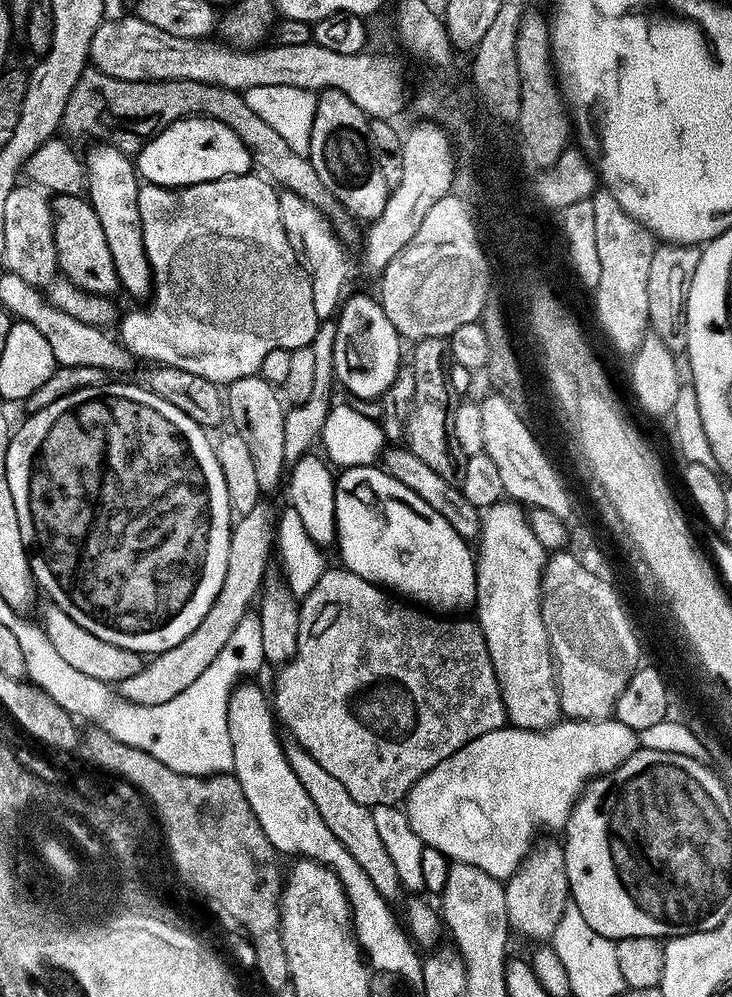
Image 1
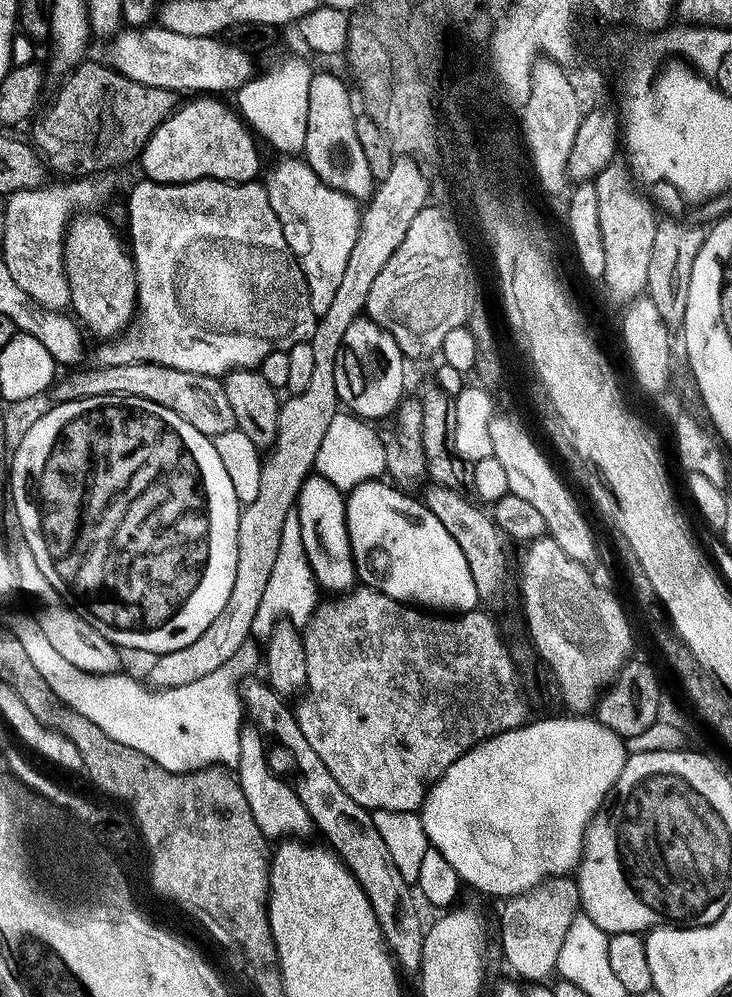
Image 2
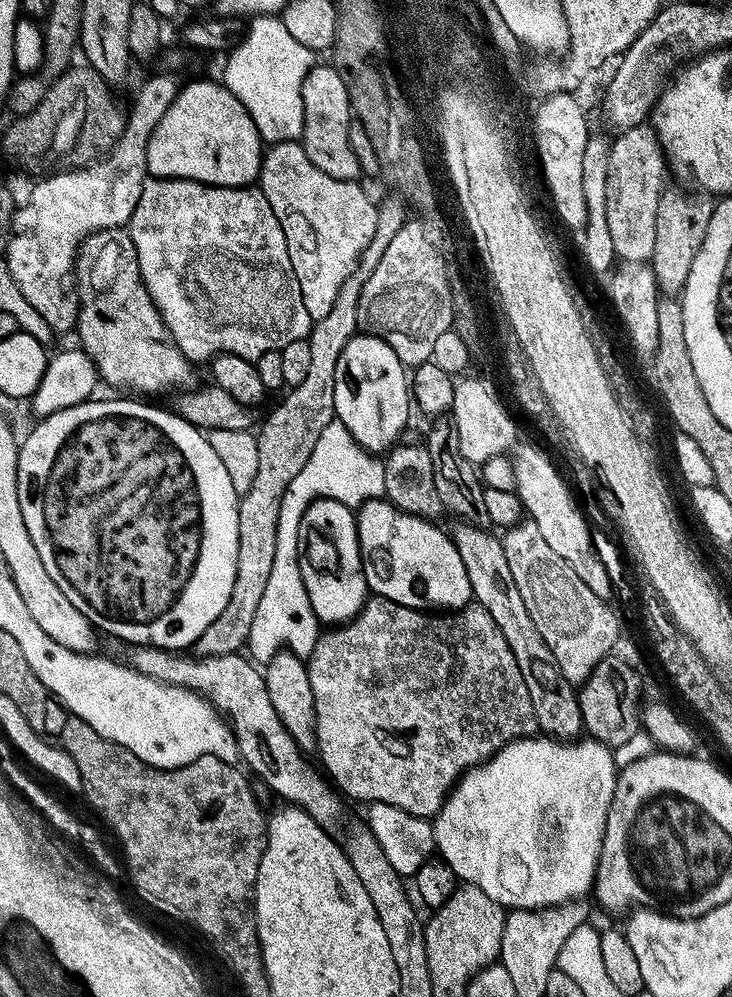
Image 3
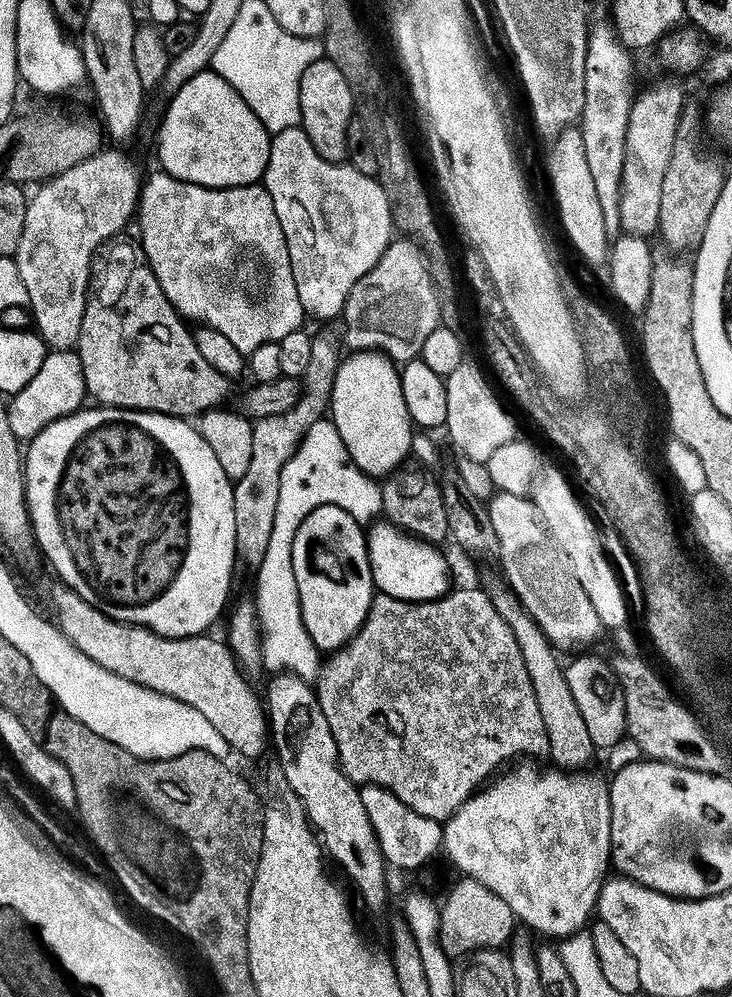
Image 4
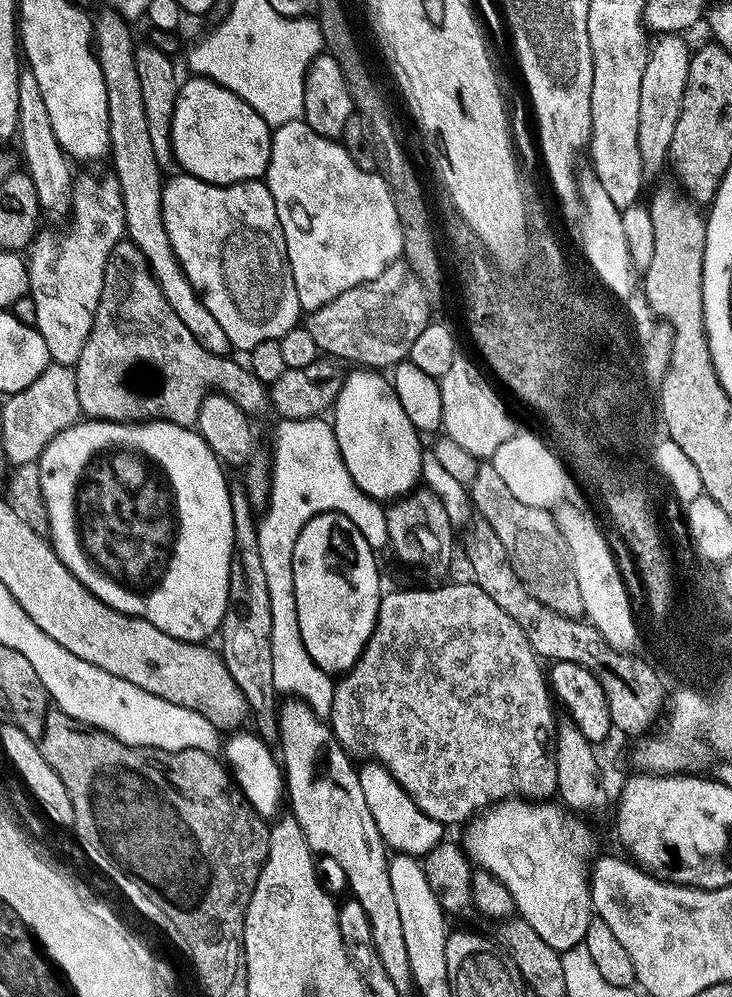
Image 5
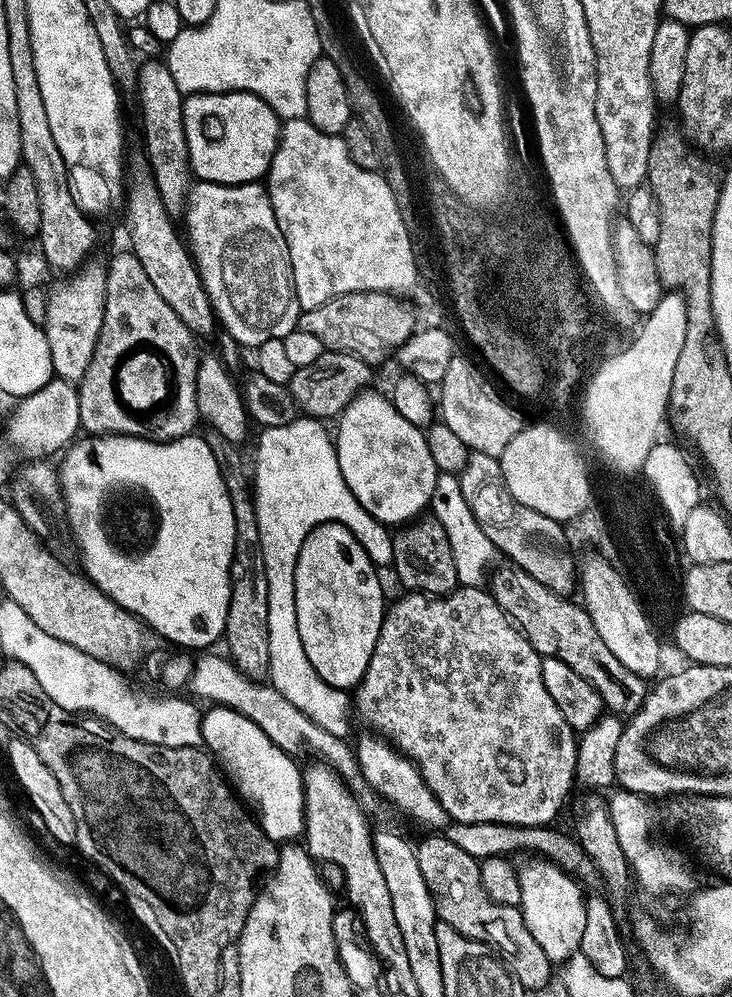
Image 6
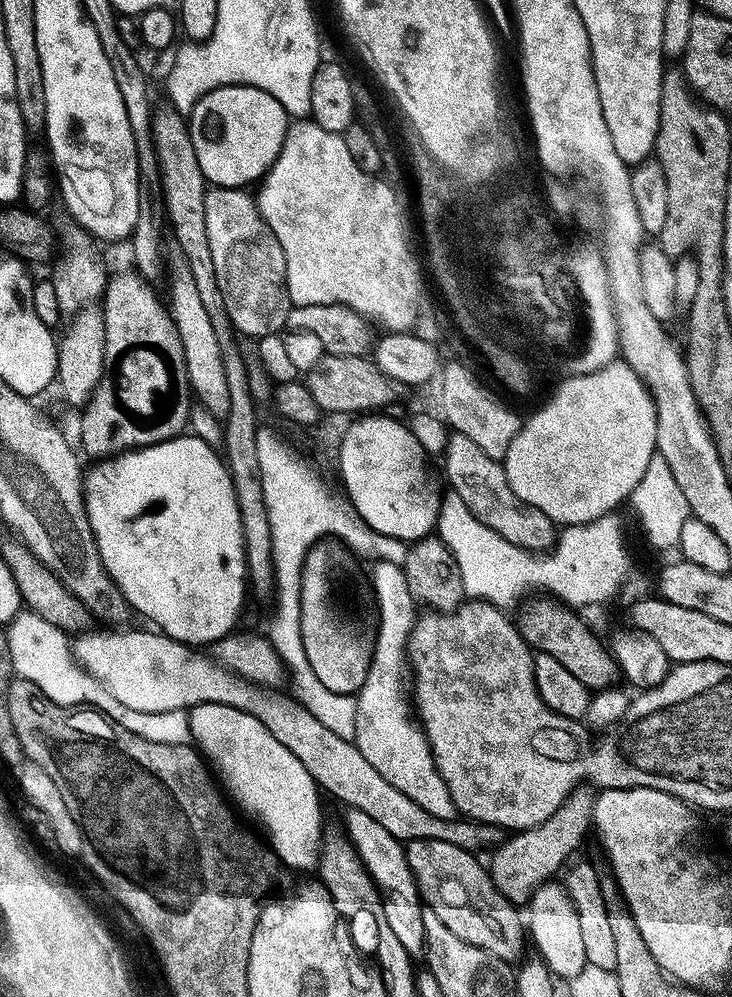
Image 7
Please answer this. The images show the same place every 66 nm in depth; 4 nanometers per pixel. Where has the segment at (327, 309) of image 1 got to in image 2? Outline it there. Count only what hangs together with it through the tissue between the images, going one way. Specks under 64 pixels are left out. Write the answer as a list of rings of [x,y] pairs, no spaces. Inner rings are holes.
[[[280,159],[269,170],[264,189],[270,198],[270,206],[274,206],[274,214],[278,214],[282,234],[286,234],[286,242],[306,278],[310,306],[314,306],[314,314],[319,317],[326,314],[334,293],[342,283],[342,273],[346,271],[350,250],[354,250],[354,242],[358,238],[362,208],[352,197],[322,182],[307,160]]]

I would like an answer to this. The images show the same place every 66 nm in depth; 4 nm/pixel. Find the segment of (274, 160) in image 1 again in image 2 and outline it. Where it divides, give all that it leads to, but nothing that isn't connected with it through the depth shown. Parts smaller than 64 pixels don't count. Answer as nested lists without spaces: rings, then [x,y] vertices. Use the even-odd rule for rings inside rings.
[[[90,60],[81,61],[74,71],[59,83],[61,84],[50,109],[43,118],[32,128],[30,137],[33,147],[40,152],[45,163],[62,172],[64,176],[69,175],[71,168],[73,173],[84,176],[94,176],[108,168],[120,166],[130,161],[132,163],[139,157],[144,144],[152,136],[153,130],[157,128],[168,116],[176,110],[180,98],[177,93],[162,90],[161,87],[142,86],[134,83],[132,79],[126,78],[114,68],[102,65]]]

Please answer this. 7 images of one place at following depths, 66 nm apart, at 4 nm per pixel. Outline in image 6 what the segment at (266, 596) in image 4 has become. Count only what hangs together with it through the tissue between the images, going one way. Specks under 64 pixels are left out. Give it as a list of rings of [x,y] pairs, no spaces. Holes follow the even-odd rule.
[[[297,418],[286,426],[274,426],[263,429],[256,444],[256,478],[254,474],[254,501],[257,524],[260,531],[260,556],[264,563],[267,583],[269,610],[269,683],[300,712],[312,720],[320,728],[330,734],[345,739],[350,728],[350,698],[345,690],[332,687],[318,676],[310,659],[306,658],[305,647],[298,636],[297,611],[295,610],[295,563],[298,562],[299,551],[302,550],[306,538],[319,524],[341,523],[352,531],[357,539],[363,541],[366,554],[377,566],[391,565],[393,533],[385,525],[378,523],[354,498],[350,486],[346,486],[346,478],[342,478],[342,470],[338,466],[338,454],[330,432],[319,419]]]

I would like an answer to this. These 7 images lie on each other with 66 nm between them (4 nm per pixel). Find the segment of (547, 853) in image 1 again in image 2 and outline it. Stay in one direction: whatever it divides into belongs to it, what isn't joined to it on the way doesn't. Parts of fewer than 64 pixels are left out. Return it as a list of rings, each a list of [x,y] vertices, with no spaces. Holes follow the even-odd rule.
[[[566,875],[541,880],[535,888],[509,896],[501,904],[504,905],[500,908],[500,948],[504,951],[505,962],[512,967],[511,975],[521,981],[547,981],[547,976],[556,972],[558,950],[562,950],[570,922],[582,912],[575,879]]]

